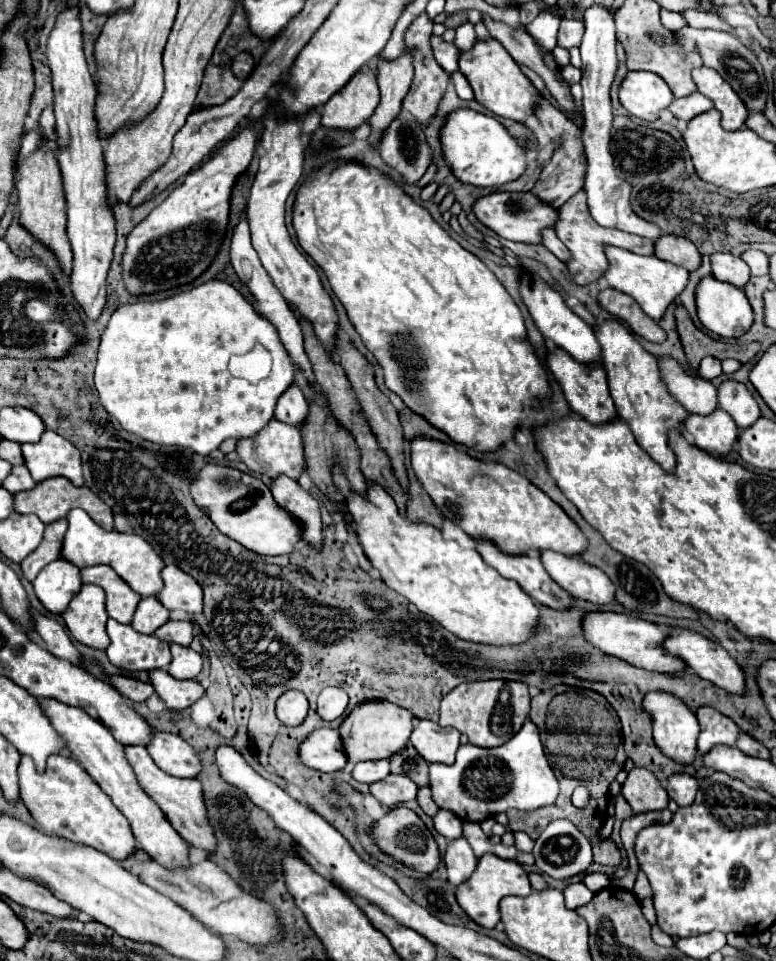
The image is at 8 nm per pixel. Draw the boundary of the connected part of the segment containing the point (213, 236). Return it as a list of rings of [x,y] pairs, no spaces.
[[[261,120],[247,126],[247,130],[239,132],[235,140],[217,152],[217,156],[209,158],[201,168],[193,170],[185,182],[167,196],[165,202],[161,202],[143,222],[139,222],[129,232],[127,248],[123,254],[123,280],[131,296],[153,294],[179,284],[187,284],[207,270],[223,242],[231,188],[237,176],[245,172],[251,162],[259,122]]]

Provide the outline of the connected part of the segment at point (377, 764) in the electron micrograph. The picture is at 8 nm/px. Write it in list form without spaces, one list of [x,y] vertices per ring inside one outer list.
[[[367,760],[367,762],[359,762],[359,764],[355,764],[351,776],[357,782],[365,782],[365,784],[383,780],[383,778],[389,776],[389,760]]]

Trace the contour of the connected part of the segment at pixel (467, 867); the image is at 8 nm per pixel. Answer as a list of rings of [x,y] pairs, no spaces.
[[[457,838],[455,842],[449,842],[443,860],[445,860],[447,872],[449,872],[449,882],[453,886],[459,886],[461,882],[465,882],[477,866],[477,856],[473,854],[473,850],[465,838]]]

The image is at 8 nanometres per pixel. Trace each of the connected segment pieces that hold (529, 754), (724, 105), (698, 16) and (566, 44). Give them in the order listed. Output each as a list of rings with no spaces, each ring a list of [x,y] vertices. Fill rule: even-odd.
[[[531,720],[503,746],[479,748],[475,744],[461,744],[455,764],[431,764],[429,778],[437,806],[469,822],[483,822],[511,808],[537,810],[553,804],[559,796],[559,780],[549,766],[537,726]]]
[[[703,66],[693,72],[693,80],[697,84],[697,90],[713,100],[715,108],[721,112],[721,126],[725,130],[739,130],[745,126],[745,120],[749,118],[749,108],[745,102],[735,94],[735,90],[711,68]]]
[[[683,10],[681,16],[687,20],[689,26],[695,26],[695,28],[715,28],[715,30],[725,30],[725,32],[735,33],[735,29],[727,24],[727,22],[723,22],[719,16],[709,14],[709,12]]]
[[[561,20],[561,26],[559,26],[559,34],[557,34],[557,46],[561,48],[573,48],[573,46],[579,46],[581,38],[583,38],[583,22],[581,20]]]

